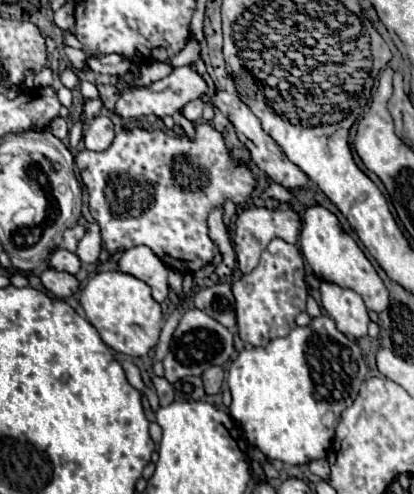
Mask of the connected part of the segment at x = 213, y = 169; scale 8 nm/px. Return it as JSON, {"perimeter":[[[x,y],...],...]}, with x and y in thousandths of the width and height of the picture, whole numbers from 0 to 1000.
{"perimeter":[[[481,249],[471,265],[476,281],[457,289],[447,273],[403,273],[379,261],[307,261],[278,277],[258,306],[229,310],[205,302],[181,318],[181,334],[191,338],[196,362],[215,387],[220,435],[244,460],[249,500],[263,516],[331,496],[355,496],[408,545],[442,557],[471,553],[476,540],[490,545],[500,532],[510,532],[524,500],[500,476],[505,427],[514,419],[534,419],[543,403],[558,403],[568,415],[592,411],[611,391],[621,366],[601,338],[563,334],[563,322],[548,310],[543,285],[529,265],[519,265],[505,249]]]}

